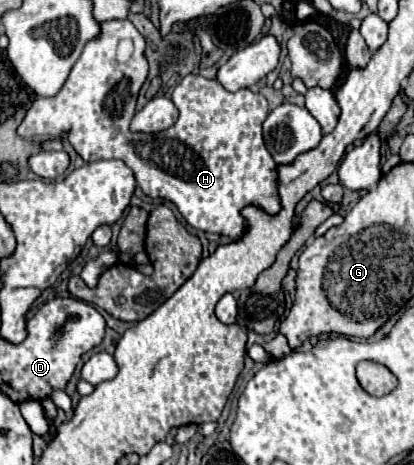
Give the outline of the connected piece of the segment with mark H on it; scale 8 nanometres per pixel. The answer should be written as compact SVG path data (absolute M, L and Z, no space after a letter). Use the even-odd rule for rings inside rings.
M104 21L100 39L86 43L80 59L72 67L70 77L56 97L42 97L32 103L24 121L18 127L18 135L22 139L44 139L44 137L66 137L74 151L84 161L98 159L122 159L132 171L138 187L152 199L172 201L182 217L200 231L210 231L218 235L226 235L230 239L240 237L244 229L244 221L240 219L240 209L244 205L260 205L268 213L280 211L278 193L276 193L276 163L262 139L262 123L268 115L268 101L260 93L252 93L248 89L240 89L236 93L226 91L216 79L204 79L196 75L184 77L176 85L171 100L178 107L180 117L176 125L162 131L162 139L154 139L148 133L132 133L130 121L136 113L138 91L148 77L148 61L144 55L146 41L136 31L136 27L126 21ZM128 39L132 43L132 51L128 57L118 57L120 43Z

